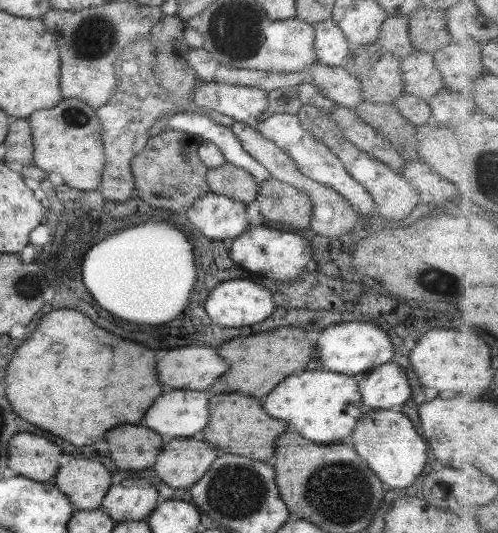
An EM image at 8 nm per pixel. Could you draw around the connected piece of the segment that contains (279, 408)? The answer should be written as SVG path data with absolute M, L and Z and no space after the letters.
M302 371L300 375L290 375L286 377L282 383L278 383L266 397L264 401L264 411L270 417L276 419L284 419L288 423L292 423L298 433L304 439L315 444L334 444L338 443L351 434L356 421L360 419L360 393L358 393L357 379L352 379L348 375L340 375L340 373L326 373L326 371Z

